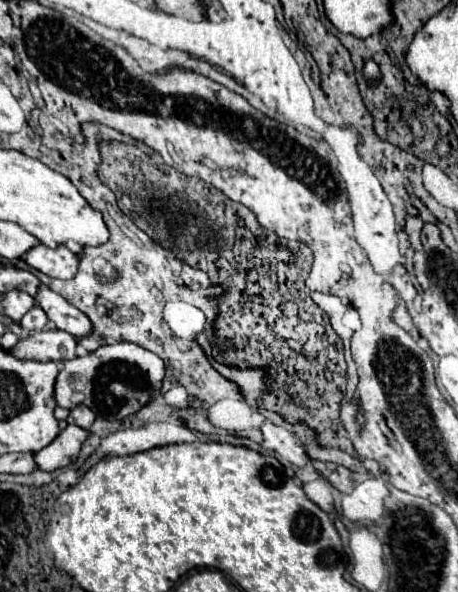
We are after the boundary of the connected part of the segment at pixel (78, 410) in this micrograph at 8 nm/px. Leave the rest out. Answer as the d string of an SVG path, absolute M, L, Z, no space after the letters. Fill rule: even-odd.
M84 404L72 408L70 416L68 416L68 424L76 424L80 428L90 428L94 424L94 420L96 420L96 414Z

